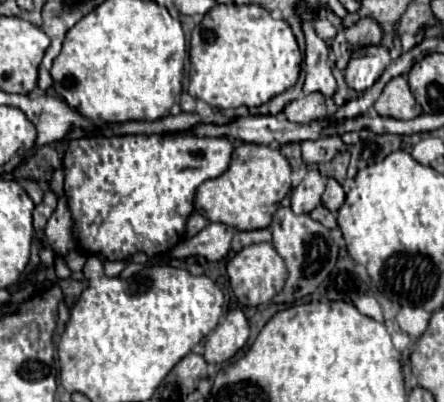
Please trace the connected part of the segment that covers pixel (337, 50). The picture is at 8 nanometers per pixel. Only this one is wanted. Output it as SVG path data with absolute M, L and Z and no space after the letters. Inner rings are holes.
M359 18L353 26L343 28L331 44L331 50L337 58L337 68L345 68L347 60L351 56L353 50L357 50L359 46L365 44L379 44L383 38L383 28L379 26L379 22L375 22L373 18Z

